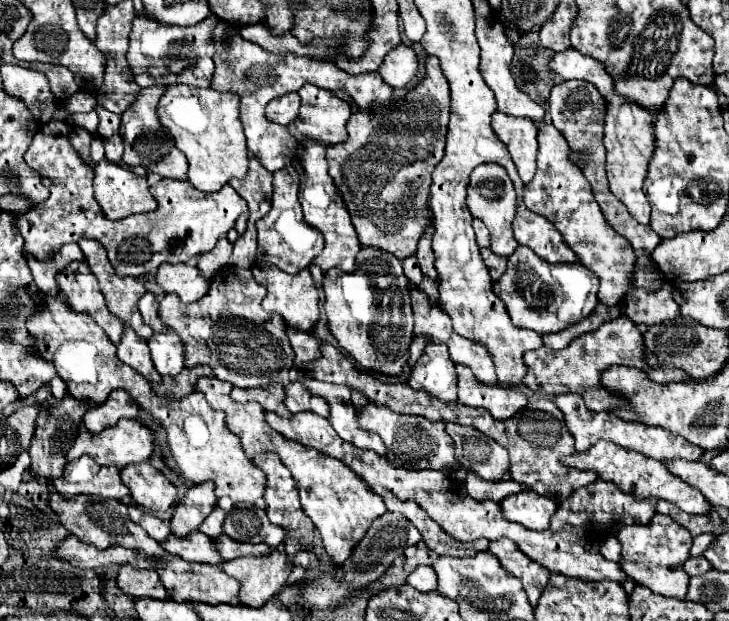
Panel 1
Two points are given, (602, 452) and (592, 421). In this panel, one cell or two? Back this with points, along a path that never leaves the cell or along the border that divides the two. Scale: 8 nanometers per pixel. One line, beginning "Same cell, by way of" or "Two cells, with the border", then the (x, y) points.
Two cells, with the border (575, 453), (589, 450), (593, 445), (596, 445), (596, 442), (608, 441), (622, 446), (626, 450), (633, 450), (642, 454)

